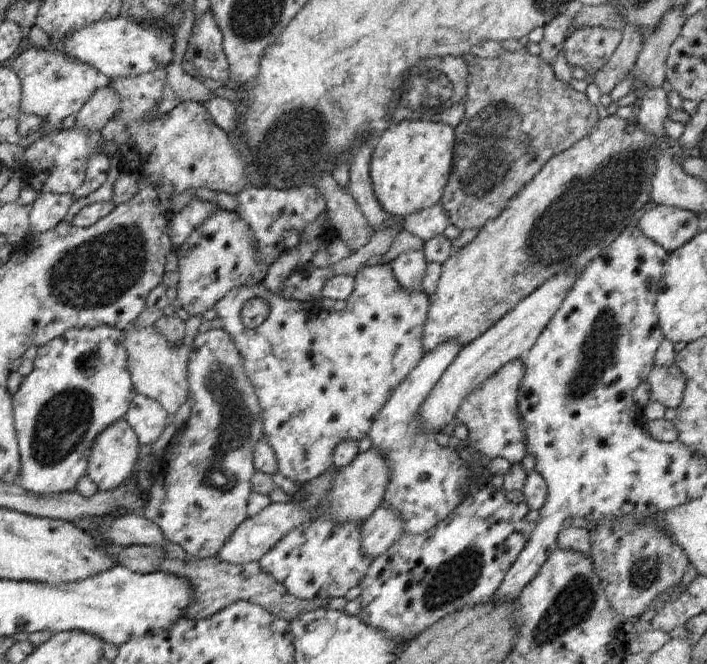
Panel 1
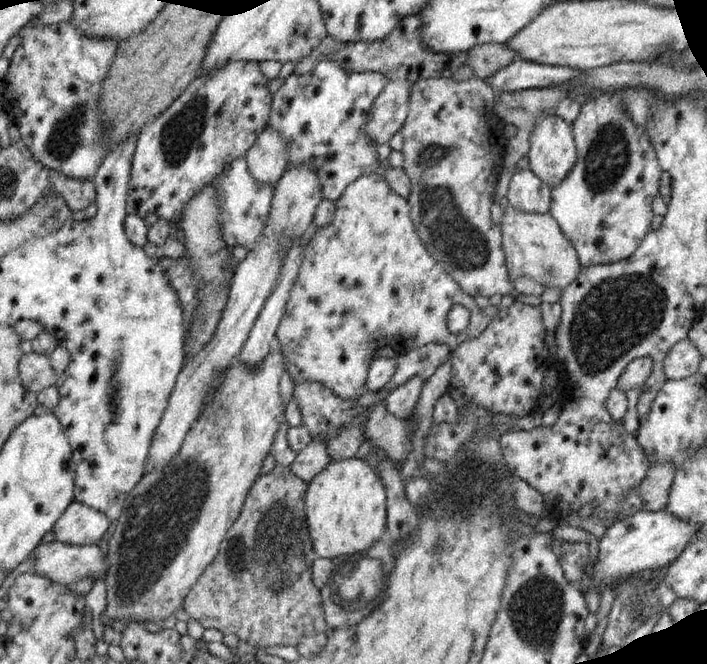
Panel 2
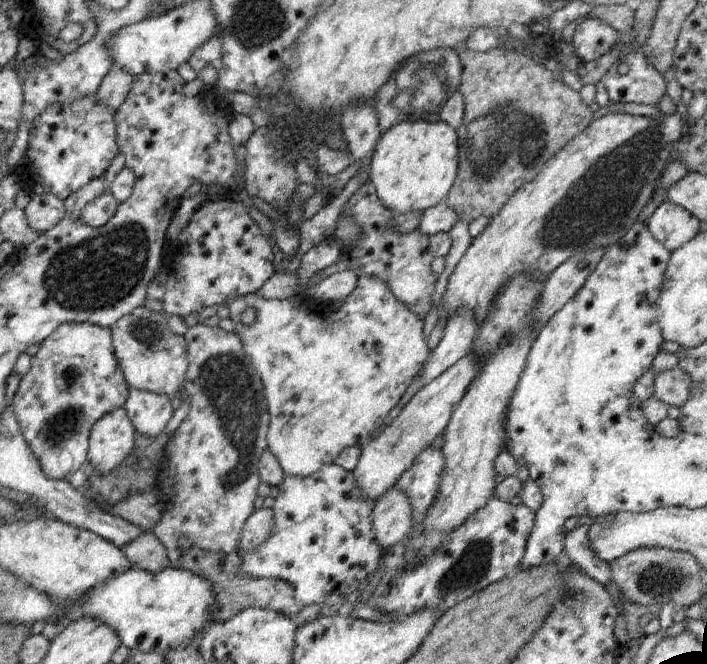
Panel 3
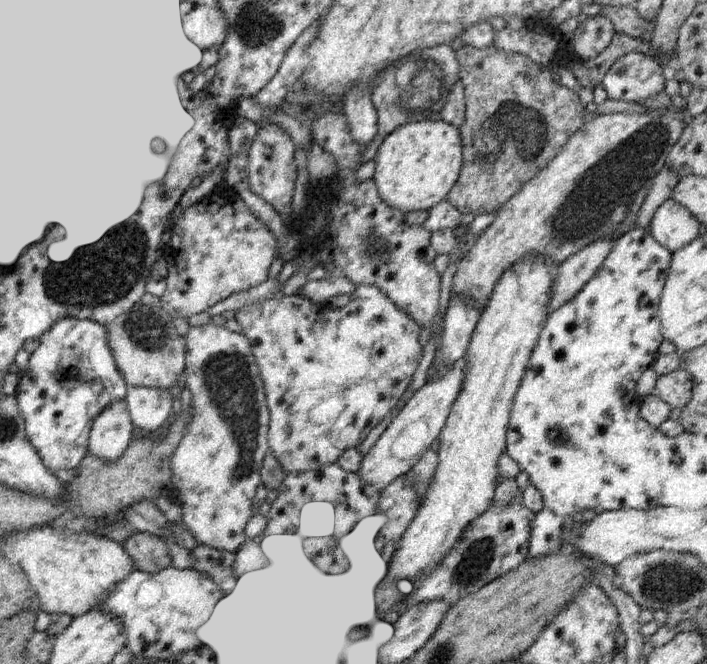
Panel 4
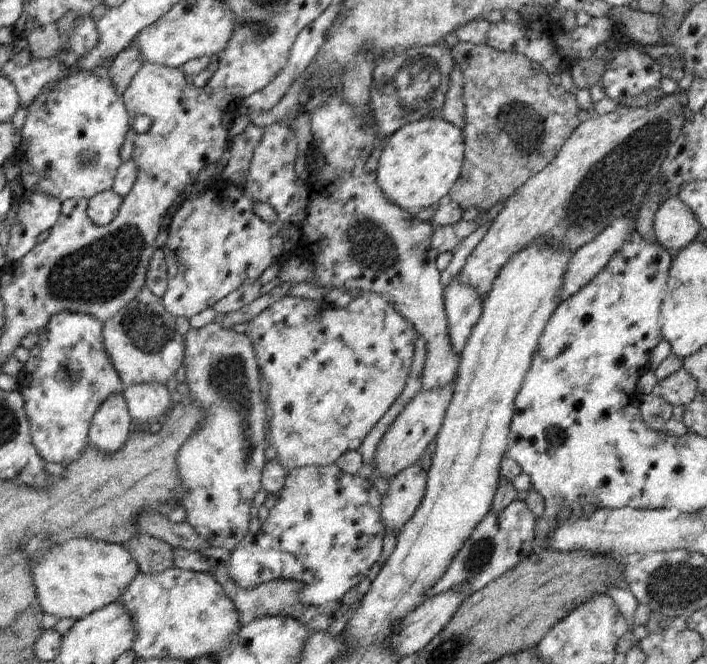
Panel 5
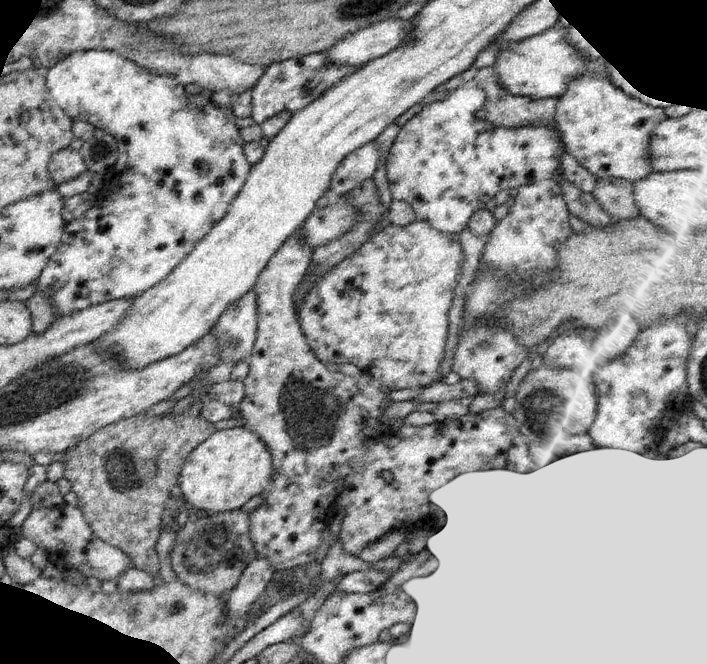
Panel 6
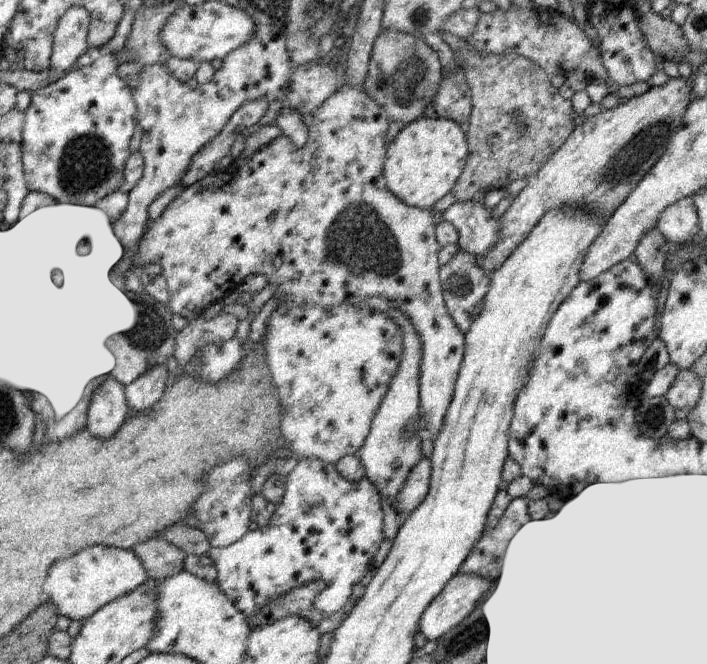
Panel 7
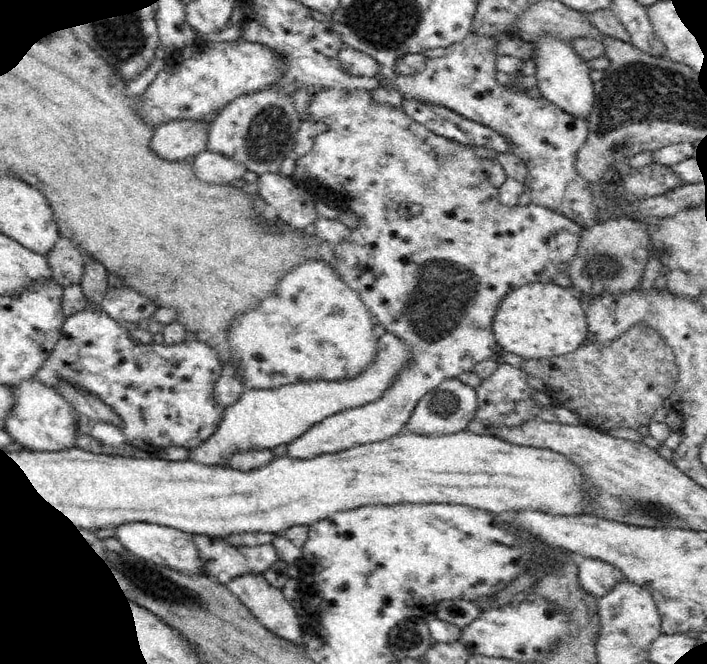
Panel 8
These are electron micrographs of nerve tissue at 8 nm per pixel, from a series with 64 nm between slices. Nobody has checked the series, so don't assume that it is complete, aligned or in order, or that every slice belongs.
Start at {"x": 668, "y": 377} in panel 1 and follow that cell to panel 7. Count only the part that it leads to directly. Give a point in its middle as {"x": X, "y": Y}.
{"x": 685, "y": 394}

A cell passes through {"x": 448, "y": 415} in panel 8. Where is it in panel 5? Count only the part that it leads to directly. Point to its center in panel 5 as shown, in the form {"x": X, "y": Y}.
{"x": 463, "y": 307}

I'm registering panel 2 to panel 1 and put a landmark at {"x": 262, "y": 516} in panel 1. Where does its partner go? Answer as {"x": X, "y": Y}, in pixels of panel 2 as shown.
{"x": 388, "y": 129}

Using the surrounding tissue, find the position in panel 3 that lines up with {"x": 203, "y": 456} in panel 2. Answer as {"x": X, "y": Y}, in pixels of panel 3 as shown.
{"x": 533, "y": 256}

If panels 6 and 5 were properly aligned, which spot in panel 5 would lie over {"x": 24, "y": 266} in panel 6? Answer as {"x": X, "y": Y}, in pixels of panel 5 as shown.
{"x": 684, "y": 280}

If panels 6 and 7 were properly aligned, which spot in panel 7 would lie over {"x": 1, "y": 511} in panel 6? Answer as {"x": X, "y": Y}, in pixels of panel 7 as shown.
{"x": 618, "y": 44}

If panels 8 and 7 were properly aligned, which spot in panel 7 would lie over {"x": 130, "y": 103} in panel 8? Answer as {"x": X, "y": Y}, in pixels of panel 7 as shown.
{"x": 49, "y": 431}

